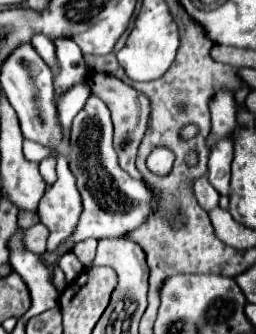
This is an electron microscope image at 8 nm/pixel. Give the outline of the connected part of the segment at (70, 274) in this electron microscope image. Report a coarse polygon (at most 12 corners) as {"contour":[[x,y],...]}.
{"contour":[[74,252],[58,260],[66,282],[82,274],[82,264]]}

